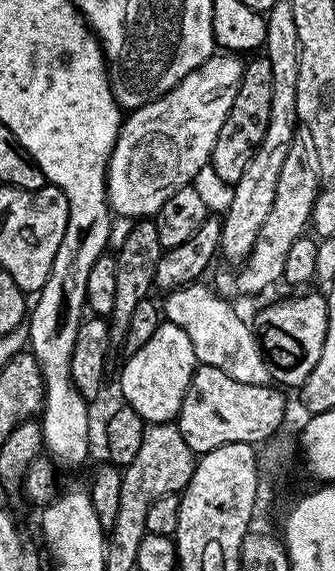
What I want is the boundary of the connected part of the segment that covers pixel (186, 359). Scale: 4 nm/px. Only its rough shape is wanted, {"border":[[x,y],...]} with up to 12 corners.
{"border":[[161,323],[127,358],[123,400],[145,423],[179,418],[197,367],[182,327]]}

